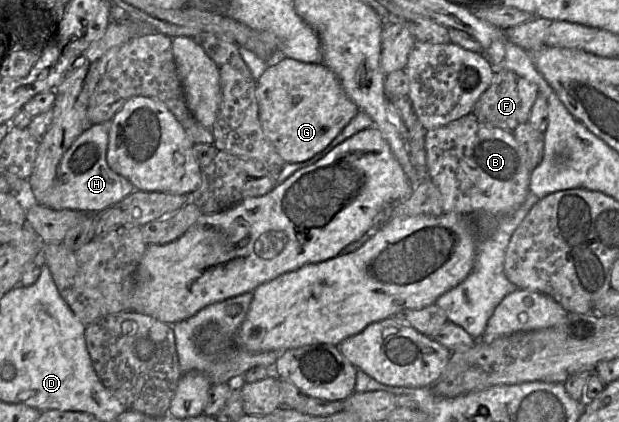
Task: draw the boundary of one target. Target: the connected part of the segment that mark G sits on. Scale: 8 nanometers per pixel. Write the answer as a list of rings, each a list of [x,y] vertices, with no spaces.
[[[278,57],[267,63],[256,85],[263,133],[286,163],[306,161],[323,151],[359,112],[359,108],[345,94],[337,76],[322,62],[306,63]]]

